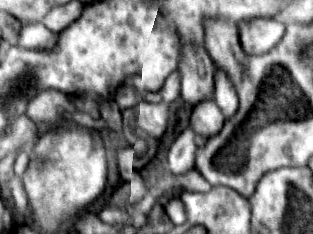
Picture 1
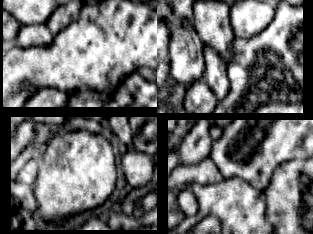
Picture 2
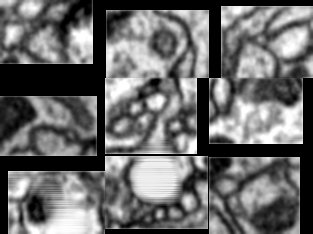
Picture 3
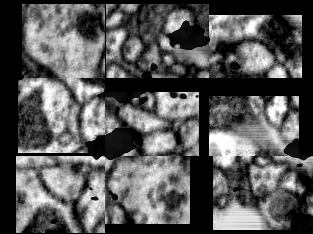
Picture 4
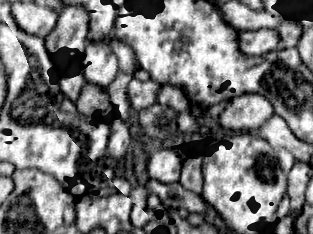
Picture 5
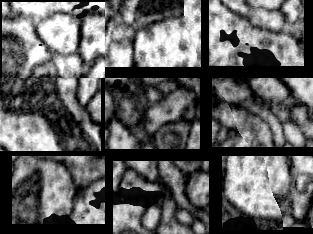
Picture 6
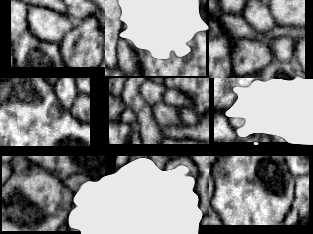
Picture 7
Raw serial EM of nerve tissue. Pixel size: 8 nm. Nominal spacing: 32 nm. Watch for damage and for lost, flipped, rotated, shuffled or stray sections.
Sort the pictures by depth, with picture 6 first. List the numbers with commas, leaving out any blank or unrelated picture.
6, 2, 1, 4, 5, 7, 3

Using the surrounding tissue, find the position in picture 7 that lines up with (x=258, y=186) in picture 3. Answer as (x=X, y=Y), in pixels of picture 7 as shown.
(x=43, y=182)

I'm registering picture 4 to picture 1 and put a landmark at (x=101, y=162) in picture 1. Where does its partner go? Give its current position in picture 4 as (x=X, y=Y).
(x=26, y=20)

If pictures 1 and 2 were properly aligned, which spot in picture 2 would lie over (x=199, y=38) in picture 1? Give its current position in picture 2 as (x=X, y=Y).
(x=191, y=23)

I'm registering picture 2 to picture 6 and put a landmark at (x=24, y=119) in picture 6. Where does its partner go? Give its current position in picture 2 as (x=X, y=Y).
(x=279, y=108)

